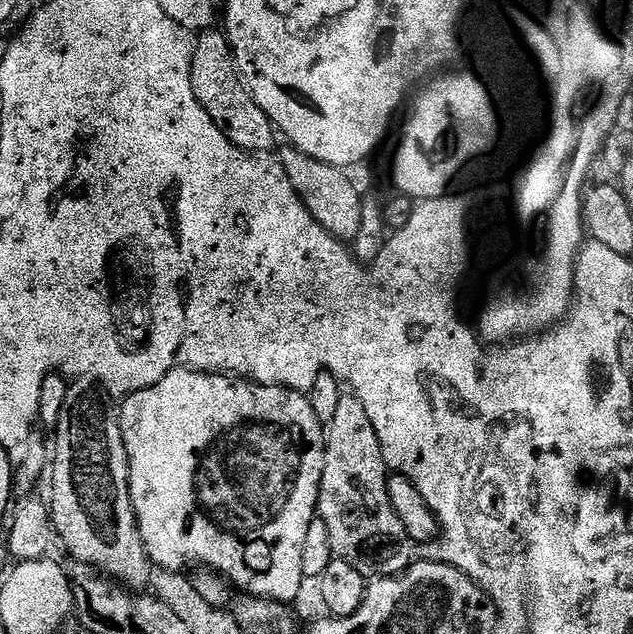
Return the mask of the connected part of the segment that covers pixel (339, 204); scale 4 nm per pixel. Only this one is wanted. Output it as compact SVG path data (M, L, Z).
M292 145L285 147L279 160L303 204L328 233L342 241L353 241L362 219L363 195L349 179L351 177L342 168L315 160Z

